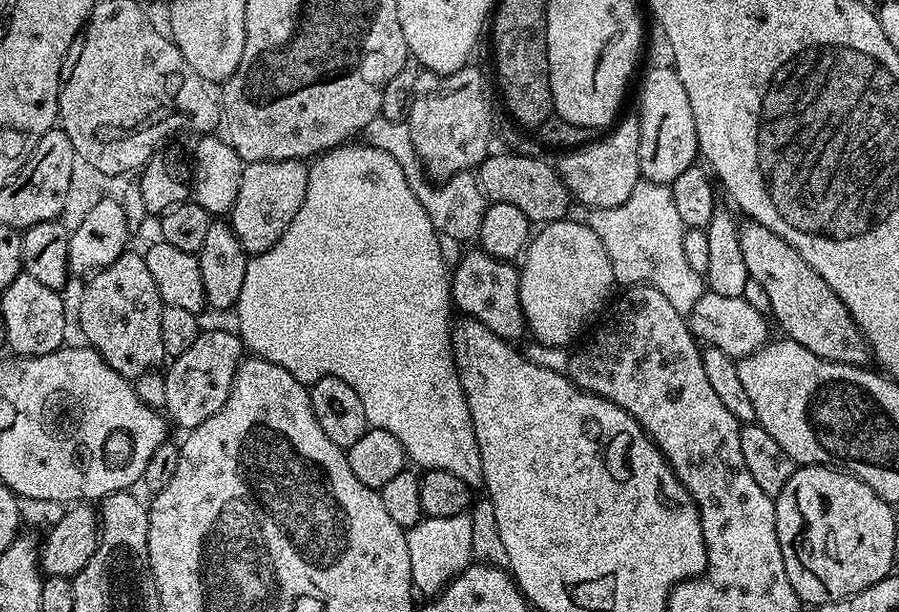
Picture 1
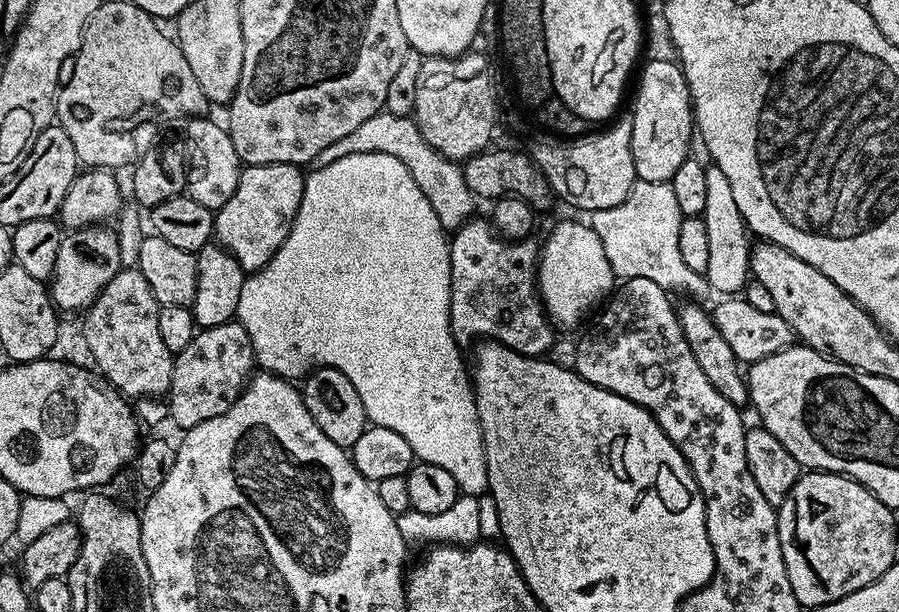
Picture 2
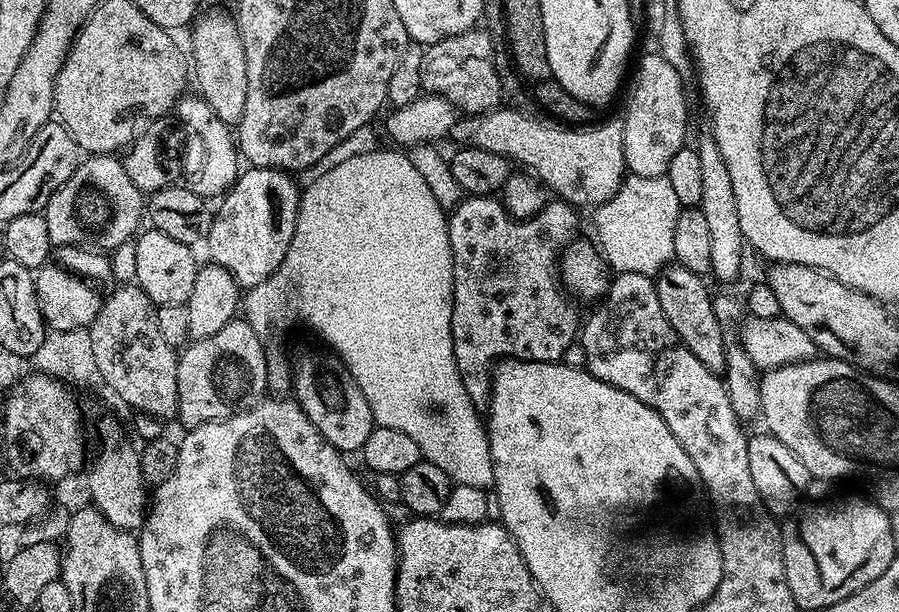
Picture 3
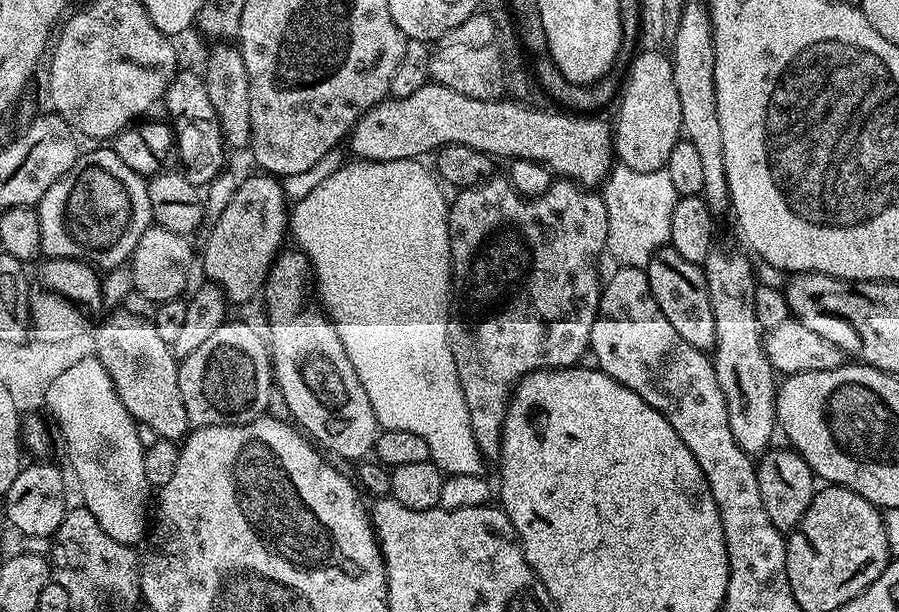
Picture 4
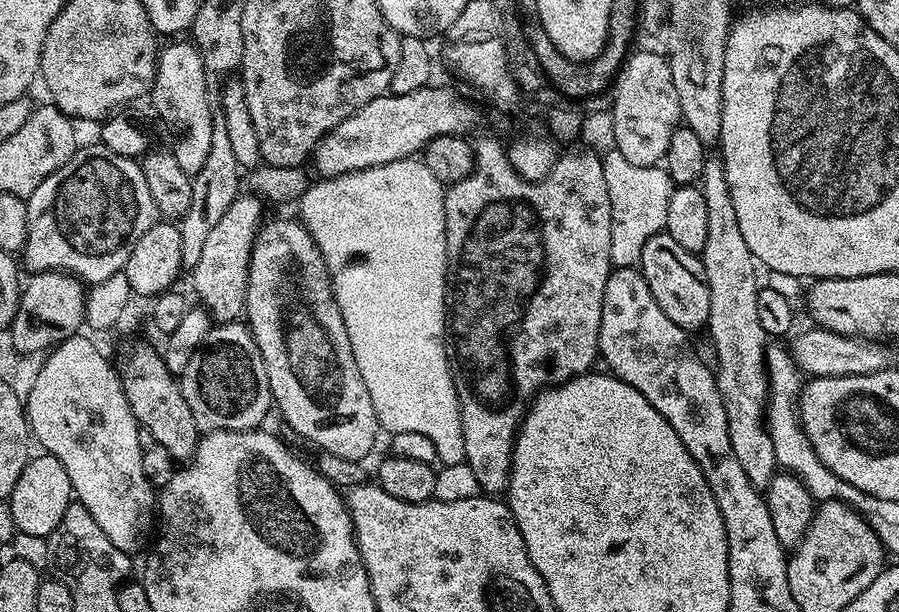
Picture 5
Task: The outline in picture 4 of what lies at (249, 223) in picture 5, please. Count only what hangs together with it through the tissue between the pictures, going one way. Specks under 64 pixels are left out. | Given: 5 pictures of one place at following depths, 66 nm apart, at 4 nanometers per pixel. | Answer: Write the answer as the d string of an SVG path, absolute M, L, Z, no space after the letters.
M255 174L256 176L248 176L239 181L234 190L234 198L230 198L230 202L226 206L226 210L222 210L222 214L215 217L214 223L216 224L212 228L212 233L208 236L208 241L204 244L204 272L208 275L207 279L211 283L215 284L224 294L224 299L229 305L232 304L244 304L247 300L257 299L258 293L263 289L264 282L268 278L268 271L272 268L272 263L280 255L282 249L285 247L284 236L286 240L286 233L290 228L290 201L284 197L284 185L275 176L269 176L267 174Z

